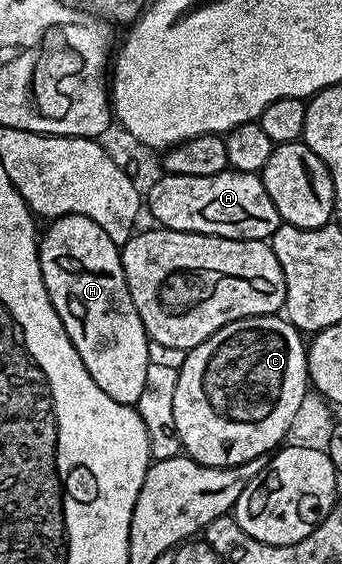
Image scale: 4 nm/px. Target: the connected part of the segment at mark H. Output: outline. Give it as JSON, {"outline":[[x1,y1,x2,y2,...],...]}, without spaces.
{"outline":[[72,213,54,219,48,226,50,228,46,232,44,229,40,233,37,245,39,266,47,294,79,358,83,358,83,366,87,366,87,374,95,378,99,390,115,398,115,402,135,406,147,382,147,366,151,363,151,356,149,356,151,341,145,334,143,322,135,310,135,302,131,302,131,294,127,290,127,278,123,274,120,247,90,217]]}

